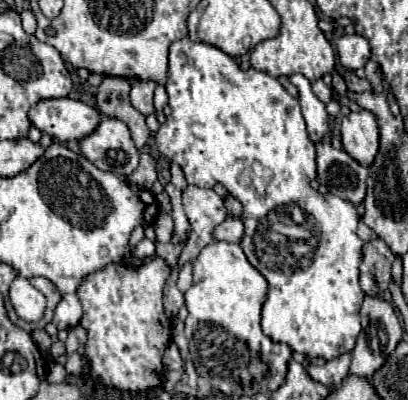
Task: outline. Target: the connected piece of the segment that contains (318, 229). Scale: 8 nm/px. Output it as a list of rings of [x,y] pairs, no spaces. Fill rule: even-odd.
[[[180,38],[170,46],[170,68],[168,68],[168,82],[166,82],[166,92],[170,98],[170,108],[172,114],[168,116],[166,124],[160,126],[160,130],[156,132],[156,148],[162,156],[166,156],[170,162],[178,164],[188,180],[188,184],[192,186],[200,186],[200,188],[212,188],[216,184],[222,184],[228,188],[228,192],[232,196],[236,196],[242,206],[242,218],[244,218],[244,226],[246,226],[246,234],[240,242],[248,262],[268,280],[268,298],[264,302],[262,308],[262,330],[266,336],[270,336],[274,342],[282,342],[288,344],[294,352],[306,354],[310,360],[316,358],[324,358],[324,360],[334,360],[346,352],[350,352],[356,344],[356,338],[360,334],[360,304],[364,300],[364,292],[360,290],[358,284],[358,266],[360,266],[360,258],[362,258],[362,240],[356,234],[356,226],[358,226],[358,212],[350,202],[344,202],[342,198],[336,198],[334,194],[318,194],[312,186],[310,180],[312,176],[316,176],[316,148],[312,144],[312,140],[308,138],[306,132],[306,122],[302,118],[300,112],[300,104],[296,98],[292,98],[286,88],[280,84],[278,78],[268,76],[266,72],[260,70],[240,70],[240,66],[222,50],[202,44],[202,42],[192,42],[190,38]]]

